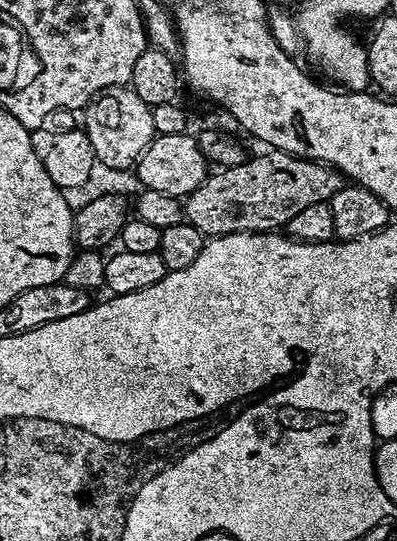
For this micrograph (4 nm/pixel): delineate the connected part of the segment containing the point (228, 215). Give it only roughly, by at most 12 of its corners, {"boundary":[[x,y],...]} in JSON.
{"boundary":[[282,150],[211,173],[184,199],[204,236],[274,232],[344,185]]}

